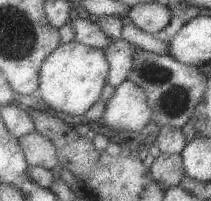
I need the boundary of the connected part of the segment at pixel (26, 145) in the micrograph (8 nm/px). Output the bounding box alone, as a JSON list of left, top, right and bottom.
[20,131,59,169]

